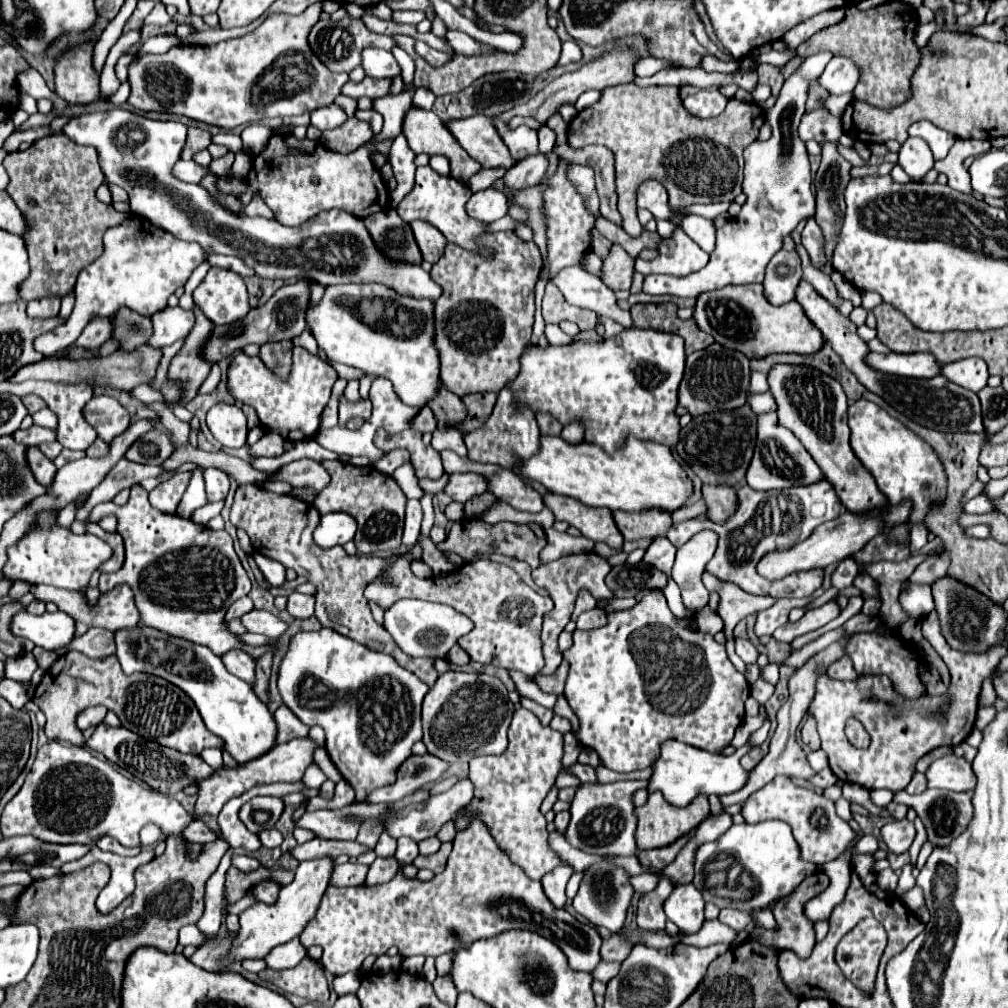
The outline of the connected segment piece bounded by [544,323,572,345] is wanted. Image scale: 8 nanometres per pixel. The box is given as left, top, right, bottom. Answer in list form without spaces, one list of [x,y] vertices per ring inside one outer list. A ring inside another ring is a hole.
[[[552,323],[546,325],[546,331],[544,331],[544,333],[546,333],[550,345],[558,345],[558,343],[568,343],[568,341],[572,341],[572,337],[568,337],[566,333],[562,333],[562,329],[560,329],[558,325],[552,325]]]

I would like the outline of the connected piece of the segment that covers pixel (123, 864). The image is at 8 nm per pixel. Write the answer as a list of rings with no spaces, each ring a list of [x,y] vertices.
[[[94,845],[92,851],[84,855],[84,859],[62,865],[60,869],[62,869],[62,873],[74,873],[74,871],[80,871],[92,863],[98,863],[98,861],[106,863],[112,869],[112,879],[104,887],[104,891],[100,893],[96,907],[100,909],[100,913],[108,913],[108,911],[112,911],[112,907],[116,907],[118,903],[128,899],[128,895],[132,895],[134,869],[140,867],[142,863],[148,863],[152,857],[154,857],[154,849],[142,849],[136,857],[120,857],[120,855],[114,855],[110,851],[102,851]]]

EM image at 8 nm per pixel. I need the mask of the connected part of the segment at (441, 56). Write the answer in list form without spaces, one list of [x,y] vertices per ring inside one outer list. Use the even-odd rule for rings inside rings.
[[[418,43],[418,53],[420,53],[420,55],[422,55],[430,65],[434,65],[434,67],[440,67],[440,65],[444,65],[444,63],[448,63],[448,61],[452,59],[450,53],[436,51],[436,49],[428,47],[426,43]]]

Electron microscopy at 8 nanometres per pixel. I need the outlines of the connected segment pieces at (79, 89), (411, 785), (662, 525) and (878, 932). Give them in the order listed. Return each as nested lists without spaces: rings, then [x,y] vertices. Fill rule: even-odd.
[[[86,43],[78,49],[70,49],[56,61],[56,95],[68,103],[88,105],[98,99],[98,75],[92,69],[92,47]]]
[[[424,753],[424,755],[410,755],[400,771],[394,785],[386,785],[380,789],[374,789],[368,797],[368,803],[394,803],[400,801],[406,795],[412,795],[422,785],[428,785],[432,781],[438,781],[450,765],[446,761],[440,761],[438,757]]]
[[[650,509],[646,513],[614,513],[614,521],[624,535],[626,541],[636,539],[656,539],[664,537],[668,529],[674,525],[670,513],[664,513],[660,509]]]
[[[868,917],[848,931],[836,947],[836,963],[848,981],[866,995],[872,993],[880,957],[886,947],[886,933],[880,921]]]

